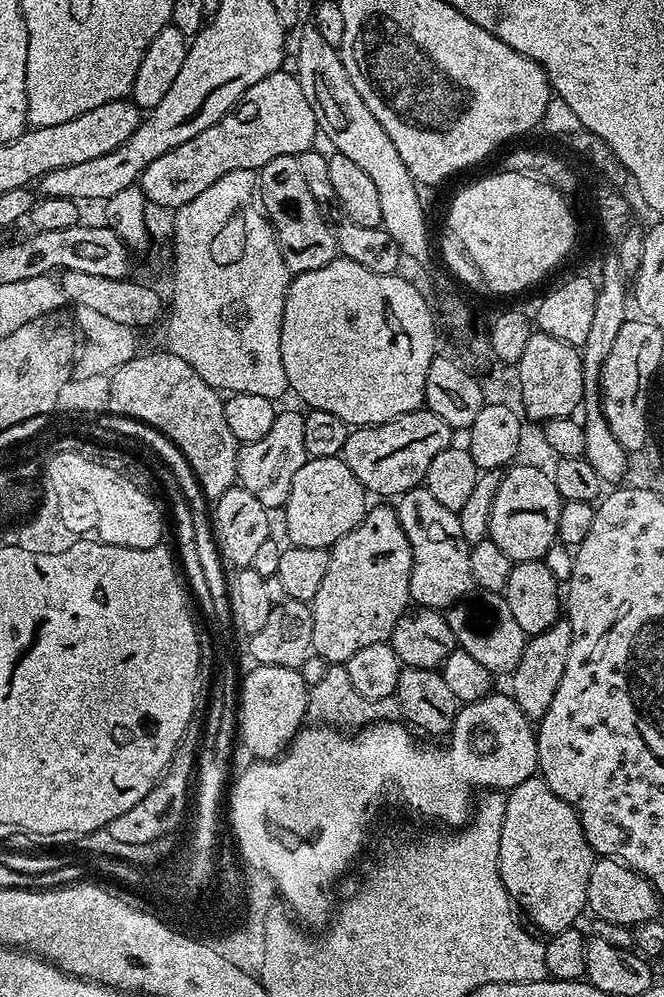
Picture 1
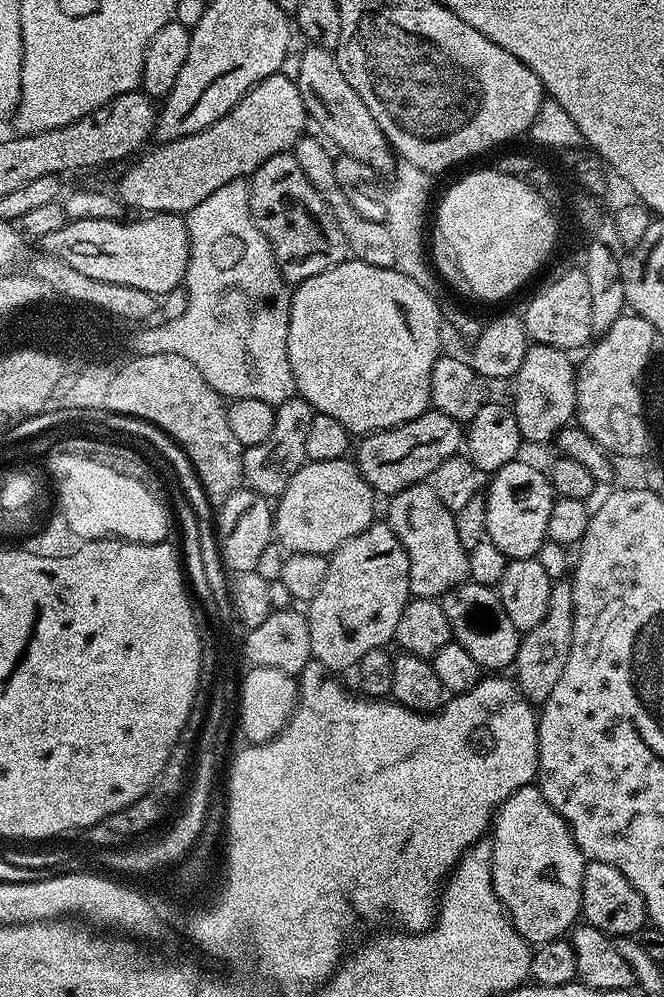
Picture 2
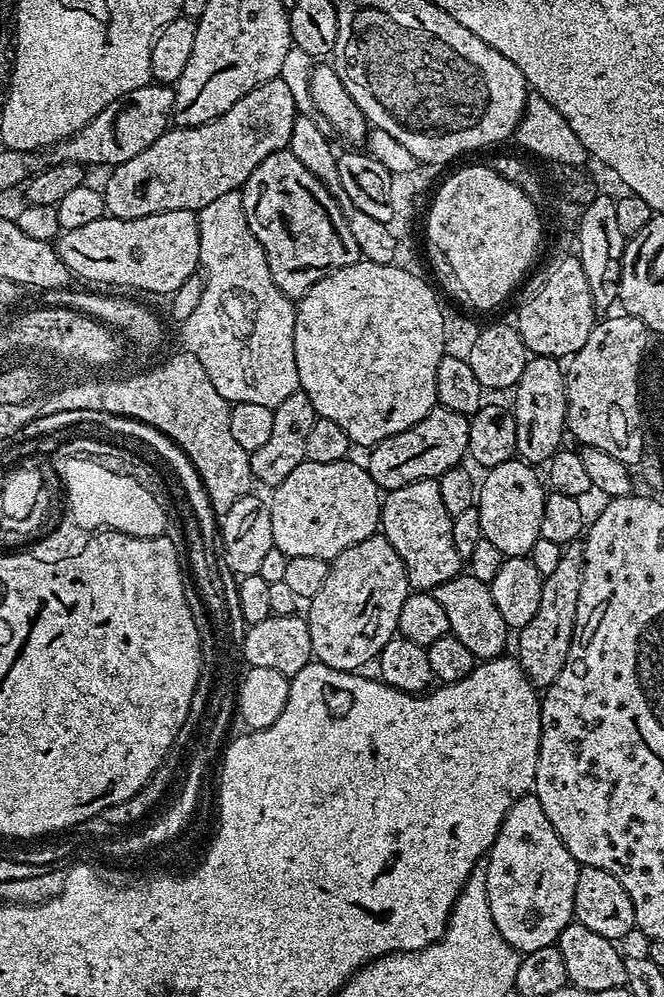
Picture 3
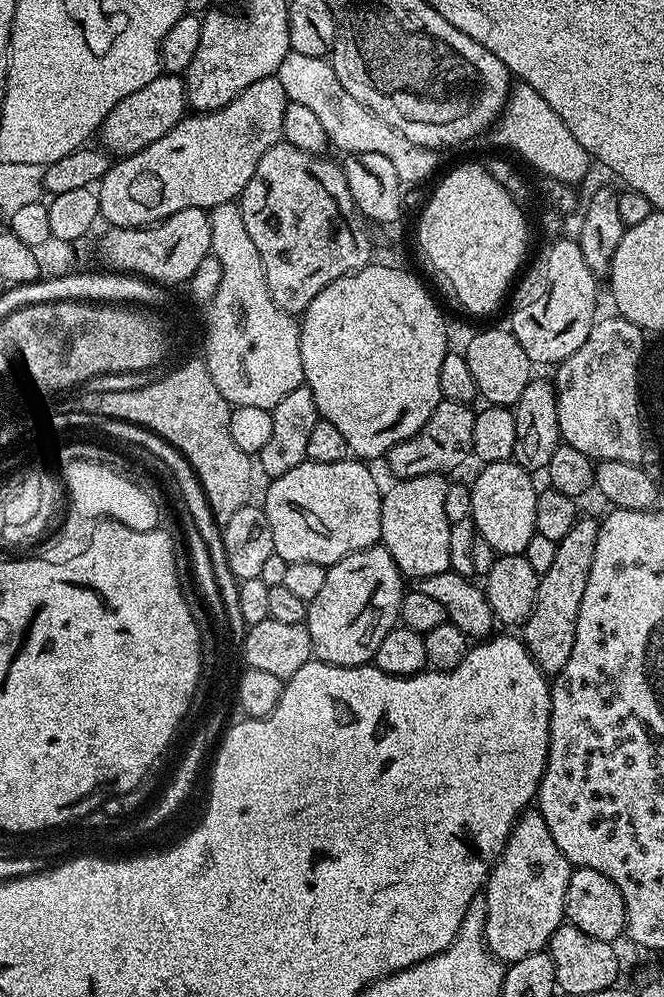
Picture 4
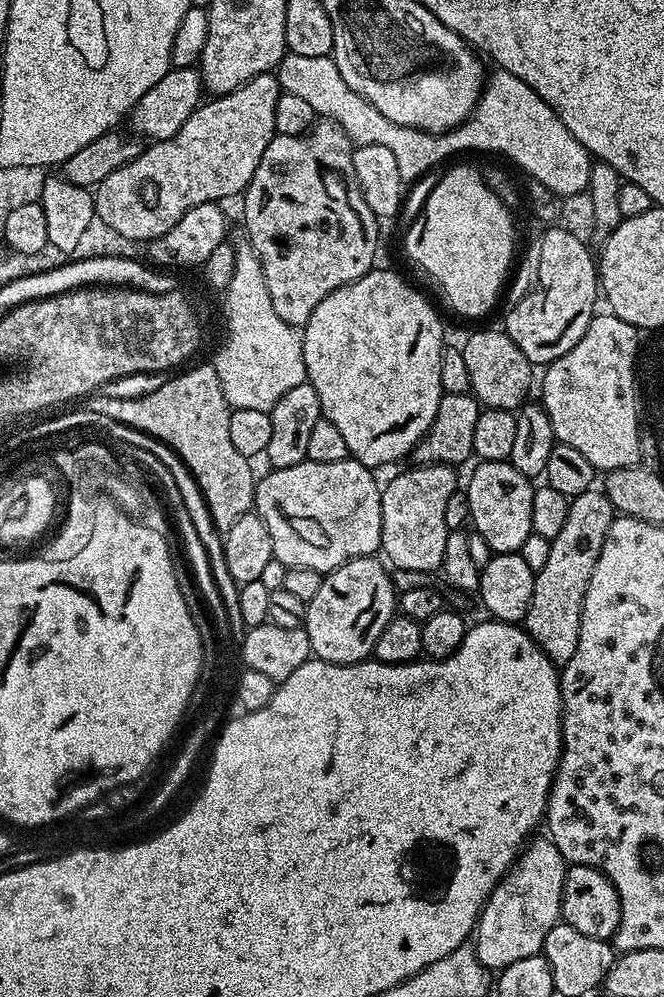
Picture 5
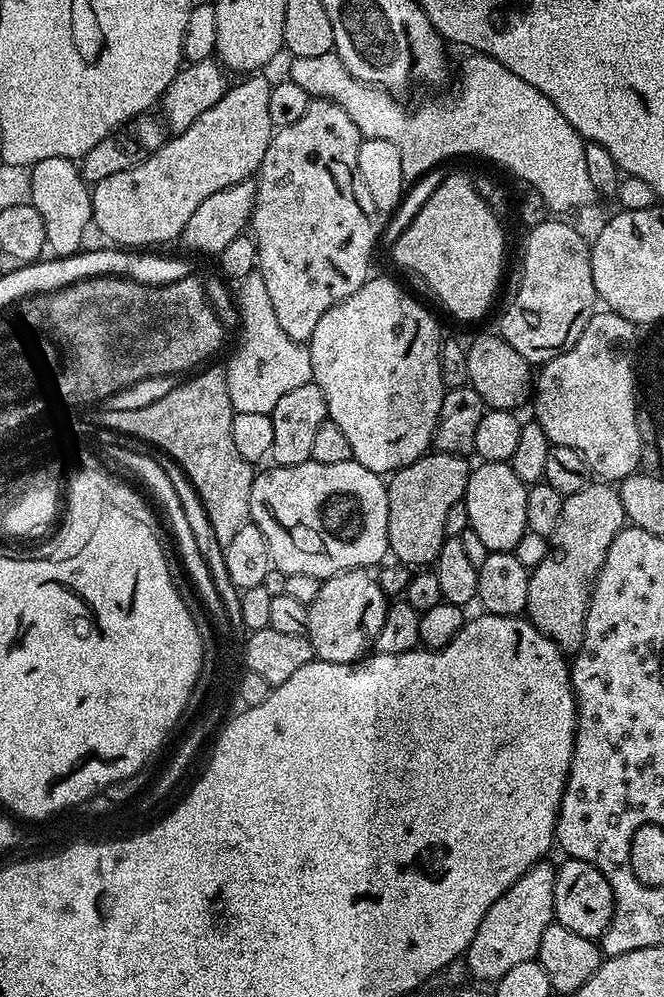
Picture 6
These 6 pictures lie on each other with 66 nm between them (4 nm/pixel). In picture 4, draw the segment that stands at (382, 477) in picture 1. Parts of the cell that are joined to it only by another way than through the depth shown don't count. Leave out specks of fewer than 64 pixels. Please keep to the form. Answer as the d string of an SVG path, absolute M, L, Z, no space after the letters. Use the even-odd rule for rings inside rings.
M441 399L440 405L436 407L434 414L430 414L426 426L422 426L418 434L398 442L398 446L388 451L386 463L393 472L393 477L396 480L405 480L418 478L422 474L438 476L462 467L472 456L475 421L476 412L472 404Z

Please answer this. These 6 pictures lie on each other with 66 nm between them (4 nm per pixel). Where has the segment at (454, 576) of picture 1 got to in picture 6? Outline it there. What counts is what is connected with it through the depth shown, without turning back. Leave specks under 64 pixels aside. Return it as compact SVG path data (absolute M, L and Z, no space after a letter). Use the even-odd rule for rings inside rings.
M432 450L410 462L410 466L391 473L387 481L388 550L399 563L428 566L435 561L446 539L446 510L464 499L470 471L468 462L465 457Z

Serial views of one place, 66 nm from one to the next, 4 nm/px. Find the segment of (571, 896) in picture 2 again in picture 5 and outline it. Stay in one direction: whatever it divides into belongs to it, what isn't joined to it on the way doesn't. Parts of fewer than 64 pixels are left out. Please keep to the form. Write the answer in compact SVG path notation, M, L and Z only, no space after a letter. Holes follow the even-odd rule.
M529 839L524 845L515 864L488 895L480 919L476 921L474 951L478 962L486 969L499 970L521 958L541 955L546 934L550 934L555 924L561 923L562 886L569 865L552 840L536 839Z

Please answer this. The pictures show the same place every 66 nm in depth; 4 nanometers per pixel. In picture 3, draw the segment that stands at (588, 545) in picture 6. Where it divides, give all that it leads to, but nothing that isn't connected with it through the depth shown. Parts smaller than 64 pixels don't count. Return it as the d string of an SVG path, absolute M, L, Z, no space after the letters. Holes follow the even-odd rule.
M577 542L574 544L563 545L560 557L558 558L558 566L549 576L544 577L544 585L542 586L542 599L539 602L538 614L534 614L534 618L530 618L530 622L526 622L526 626L519 629L517 638L514 640L514 648L516 644L515 655L520 661L520 669L528 675L528 680L538 690L548 688L554 682L554 678L558 678L558 674L562 674L562 666L566 666L566 654L570 654L570 642L574 634L574 626L576 625L576 615L578 614L578 590L582 590L582 566L584 565L584 545Z

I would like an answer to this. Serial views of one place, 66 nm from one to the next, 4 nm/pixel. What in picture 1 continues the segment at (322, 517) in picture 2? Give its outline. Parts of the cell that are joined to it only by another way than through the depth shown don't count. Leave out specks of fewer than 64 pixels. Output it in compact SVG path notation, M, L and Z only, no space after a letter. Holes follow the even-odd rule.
M340 456L310 458L294 474L294 486L290 486L290 498L282 509L284 528L295 546L314 546L331 549L343 536L350 534L358 522L364 520L366 493L354 478L350 466Z

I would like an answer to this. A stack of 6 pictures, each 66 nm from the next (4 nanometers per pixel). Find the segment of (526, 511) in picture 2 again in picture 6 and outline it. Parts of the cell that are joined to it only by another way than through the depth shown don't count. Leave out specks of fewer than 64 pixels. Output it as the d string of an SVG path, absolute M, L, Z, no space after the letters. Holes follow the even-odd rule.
M480 462L469 471L468 485L462 503L466 506L468 526L482 538L489 552L515 552L518 538L528 531L526 522L526 494L529 485L514 474L511 463Z

